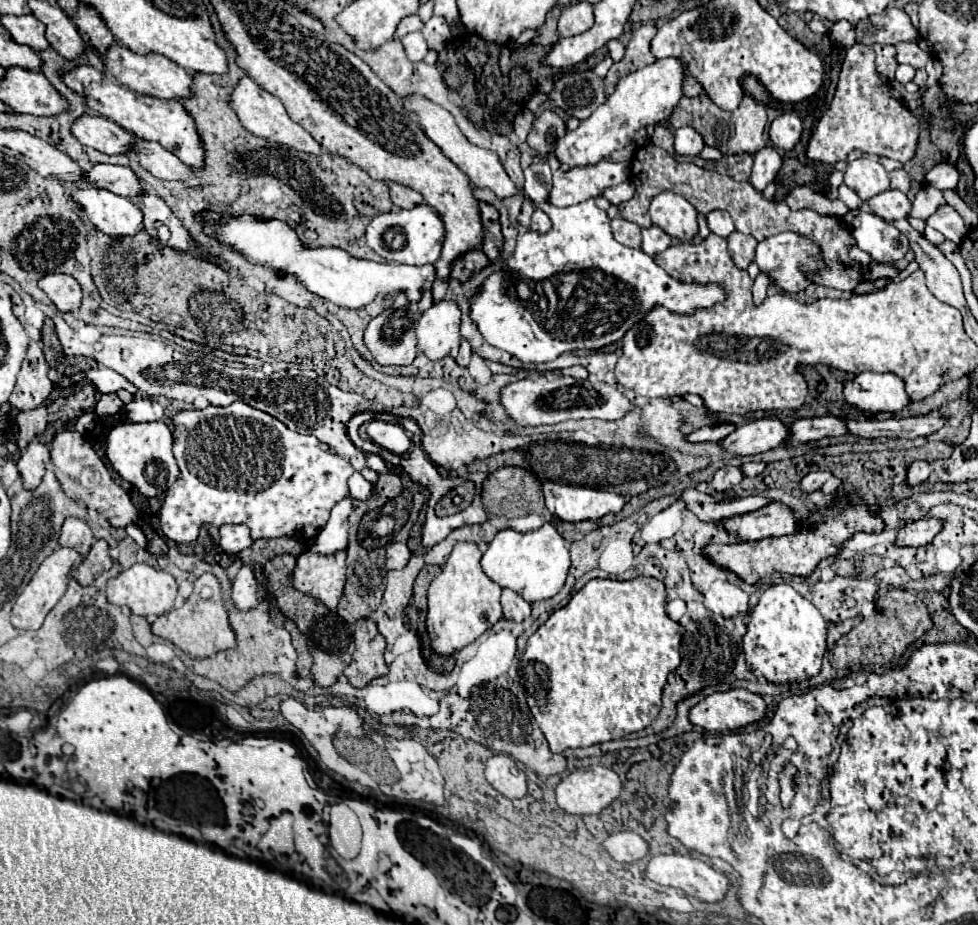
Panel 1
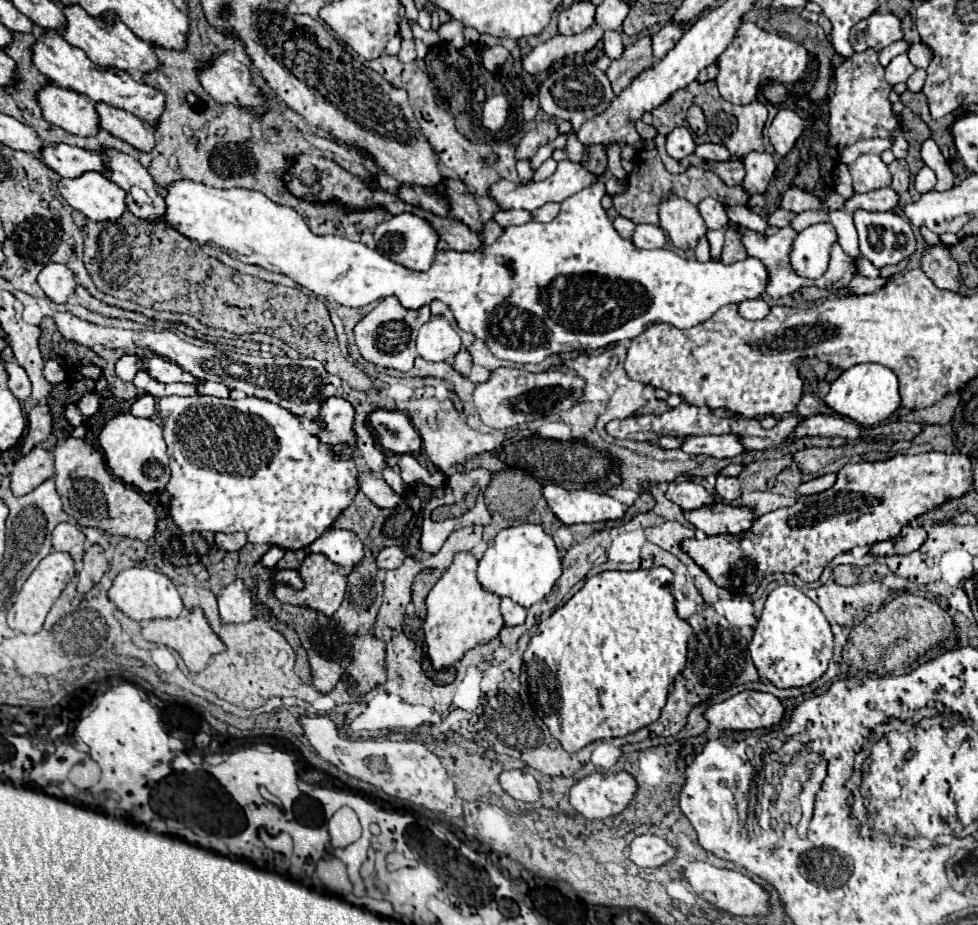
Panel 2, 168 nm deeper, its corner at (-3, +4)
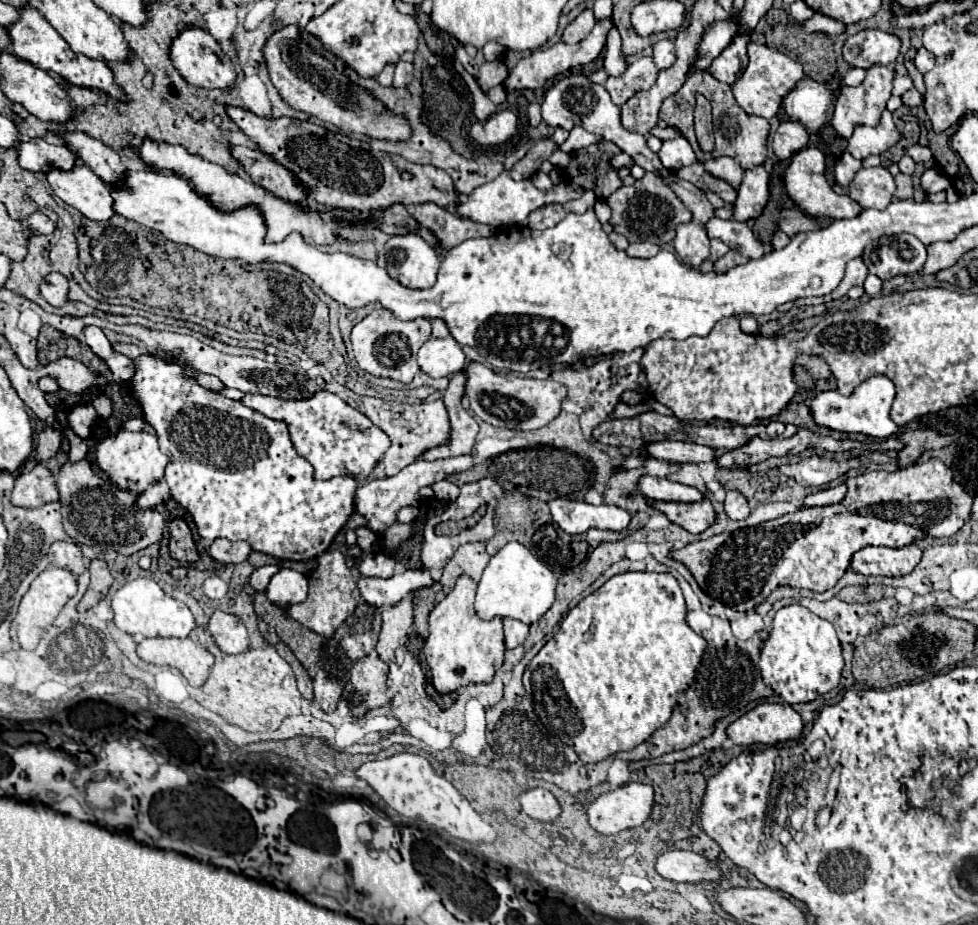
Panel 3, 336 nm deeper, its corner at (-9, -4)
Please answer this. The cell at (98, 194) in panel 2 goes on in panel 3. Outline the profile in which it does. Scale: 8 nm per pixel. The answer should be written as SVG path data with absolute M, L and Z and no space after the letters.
M76 164L70 172L50 170L46 176L54 194L86 218L110 220L116 216L110 188L86 164Z

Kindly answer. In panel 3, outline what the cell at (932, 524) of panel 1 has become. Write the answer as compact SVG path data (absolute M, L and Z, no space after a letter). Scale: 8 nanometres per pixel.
M908 544L906 548L866 546L854 554L850 568L860 574L902 576L912 572L920 562L920 558L922 550L916 544Z

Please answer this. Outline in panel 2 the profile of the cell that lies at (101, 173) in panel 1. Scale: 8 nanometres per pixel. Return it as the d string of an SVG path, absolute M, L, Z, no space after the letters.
M70 144L42 146L38 156L48 168L52 168L54 172L58 172L64 178L76 178L88 170L106 172L100 154L78 148L78 146L70 146Z

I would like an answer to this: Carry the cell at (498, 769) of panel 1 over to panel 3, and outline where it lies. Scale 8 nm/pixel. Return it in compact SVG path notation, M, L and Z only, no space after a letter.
M530 788L518 796L522 810L532 816L534 820L552 822L560 814L558 800L544 788Z

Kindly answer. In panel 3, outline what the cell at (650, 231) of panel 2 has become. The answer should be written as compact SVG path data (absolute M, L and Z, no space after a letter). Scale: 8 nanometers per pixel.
M634 242L628 246L626 250L630 256L636 256L636 258L652 258L660 252L660 246L656 244L650 244L650 242Z

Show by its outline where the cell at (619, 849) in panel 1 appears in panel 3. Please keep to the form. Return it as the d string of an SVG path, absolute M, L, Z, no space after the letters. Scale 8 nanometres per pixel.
M666 850L656 858L656 872L672 882L700 882L716 880L722 876L722 870L702 854L686 850Z

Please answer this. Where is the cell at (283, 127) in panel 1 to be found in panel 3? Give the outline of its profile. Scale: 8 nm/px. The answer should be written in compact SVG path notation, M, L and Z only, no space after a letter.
M188 28L188 30L184 30L172 42L172 46L170 46L170 58L172 58L174 66L178 68L178 72L186 78L186 82L192 84L192 86L196 86L196 88L220 88L220 90L228 90L228 88L232 88L232 84L236 80L236 68L234 68L232 60L222 52L218 40L214 40L202 28Z

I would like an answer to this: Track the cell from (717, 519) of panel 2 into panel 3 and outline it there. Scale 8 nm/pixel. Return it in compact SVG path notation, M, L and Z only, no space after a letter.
M706 498L696 504L678 504L678 502L650 502L650 504L664 512L670 522L680 524L692 534L700 534L716 522L716 510Z

